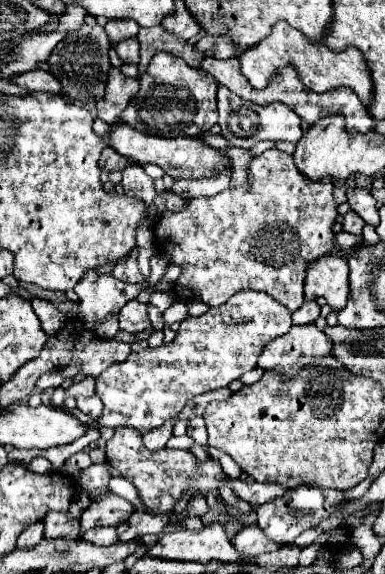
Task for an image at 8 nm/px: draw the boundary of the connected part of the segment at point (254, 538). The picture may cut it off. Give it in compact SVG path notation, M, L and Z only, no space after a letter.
M258 525L244 527L244 531L240 531L240 535L236 535L236 539L232 539L232 545L246 557L256 557L260 553L272 553L282 547L280 543L270 541Z

